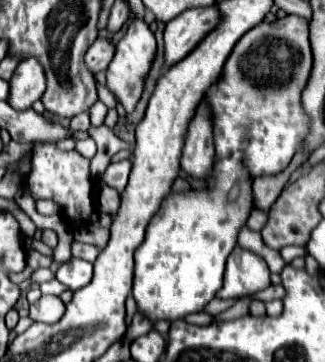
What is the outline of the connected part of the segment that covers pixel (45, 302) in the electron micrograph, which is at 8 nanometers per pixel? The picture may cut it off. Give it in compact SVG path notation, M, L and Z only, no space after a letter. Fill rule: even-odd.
M42 296L36 304L30 306L30 320L54 324L64 316L64 304L58 296Z

